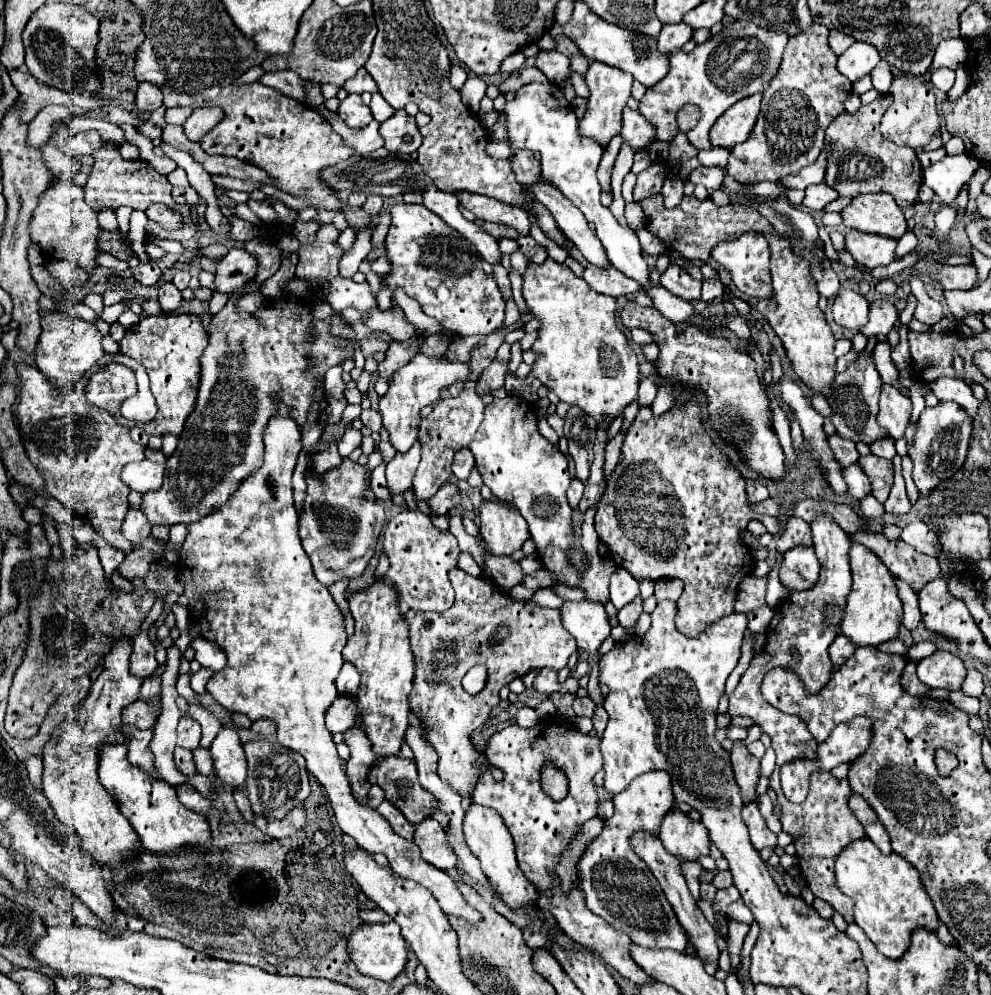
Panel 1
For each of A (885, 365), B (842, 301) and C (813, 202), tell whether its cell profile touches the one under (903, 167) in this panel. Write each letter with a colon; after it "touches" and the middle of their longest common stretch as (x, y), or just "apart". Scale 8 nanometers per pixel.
A: apart
B: apart
C: touches (831, 187)

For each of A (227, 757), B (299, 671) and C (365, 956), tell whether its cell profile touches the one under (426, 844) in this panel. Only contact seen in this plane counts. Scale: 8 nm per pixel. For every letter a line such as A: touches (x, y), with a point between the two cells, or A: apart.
A: apart
B: touches (427, 861)
C: apart

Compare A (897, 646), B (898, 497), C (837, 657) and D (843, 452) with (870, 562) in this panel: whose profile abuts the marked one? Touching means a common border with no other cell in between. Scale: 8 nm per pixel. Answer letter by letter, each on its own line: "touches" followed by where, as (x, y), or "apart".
A: touches (886, 640)
B: apart
C: touches (849, 637)
D: apart

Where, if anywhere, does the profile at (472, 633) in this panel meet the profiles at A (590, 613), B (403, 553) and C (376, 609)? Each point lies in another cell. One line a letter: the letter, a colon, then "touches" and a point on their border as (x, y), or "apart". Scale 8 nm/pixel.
A: touches (566, 629)
B: touches (453, 599)
C: touches (414, 660)

